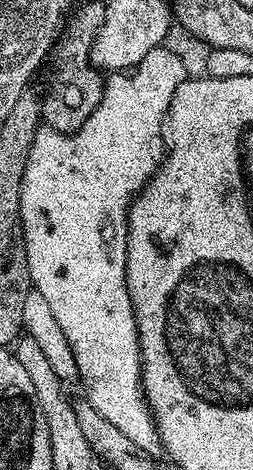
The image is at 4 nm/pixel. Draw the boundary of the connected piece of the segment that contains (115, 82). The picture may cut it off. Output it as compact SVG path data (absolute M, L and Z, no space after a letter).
M161 46L150 50L150 54L146 54L146 58L142 58L142 62L138 62L135 68L126 72L113 72L104 81L104 93L102 94L102 102L98 102L98 106L94 110L94 114L90 114L90 118L86 118L86 122L77 130L77 132L59 132L53 128L47 126L41 127L37 132L34 142L30 146L30 158L26 158L26 170L22 174L22 230L24 231L24 241L26 242L26 262L30 266L30 278L32 279L32 287L40 296L44 299L44 304L48 307L48 312L52 315L54 323L60 327L60 332L64 335L64 340L68 343L68 348L72 351L72 360L76 363L76 372L80 375L80 380L84 383L84 392L86 395L87 403L94 406L94 410L98 410L98 414L102 414L102 418L106 418L106 422L110 422L110 426L114 426L117 430L122 430L122 434L126 434L126 438L130 438L130 442L134 442L137 446L142 446L142 450L156 454L161 451L160 447L160 435L156 429L156 422L152 418L152 409L148 407L148 400L144 396L144 386L142 383L142 377L140 374L140 335L138 334L138 326L136 325L136 315L134 314L134 306L132 305L132 299L128 293L128 287L126 286L126 254L128 253L128 207L132 205L133 200L139 196L140 192L146 187L149 180L152 179L156 169L160 167L165 155L166 155L166 141L164 139L164 129L166 127L166 117L168 114L168 107L172 101L172 95L174 90L178 90L178 86L182 86L184 80L189 79L190 72L184 65L184 60L176 52L171 52L168 46Z

